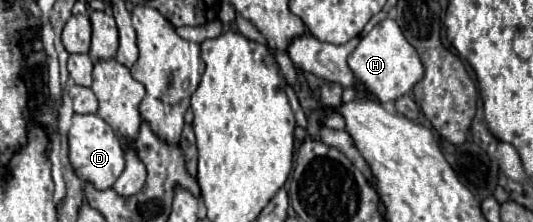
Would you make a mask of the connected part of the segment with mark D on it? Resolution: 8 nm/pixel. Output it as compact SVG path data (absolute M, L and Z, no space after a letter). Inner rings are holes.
M73 115L69 129L69 161L77 177L99 191L111 189L125 169L125 157L115 131L97 115Z

